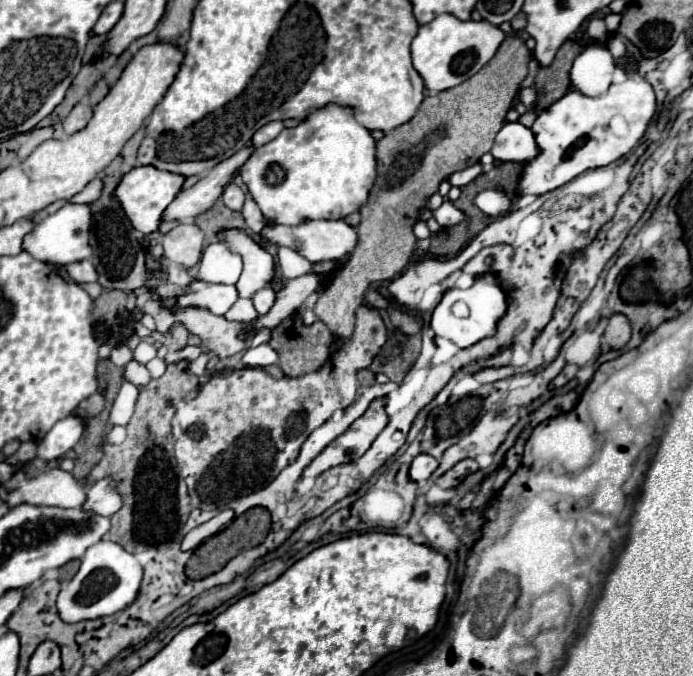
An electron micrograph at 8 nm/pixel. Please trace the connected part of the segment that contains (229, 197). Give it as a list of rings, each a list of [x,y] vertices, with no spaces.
[[[230,182],[228,186],[226,186],[226,190],[224,190],[224,194],[222,194],[222,198],[224,198],[224,204],[230,208],[230,210],[242,210],[242,206],[244,206],[244,190],[238,186],[238,184],[234,184],[234,182]]]

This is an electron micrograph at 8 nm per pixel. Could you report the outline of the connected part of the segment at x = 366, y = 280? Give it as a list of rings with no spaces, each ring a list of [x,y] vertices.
[[[524,12],[516,14],[516,18],[510,22],[510,26],[512,26],[512,34],[508,34],[504,38],[498,52],[492,56],[490,64],[484,66],[484,70],[480,70],[480,74],[476,74],[476,78],[470,78],[468,82],[454,86],[452,90],[444,90],[444,94],[426,96],[422,100],[416,116],[410,122],[384,134],[376,142],[378,182],[370,190],[368,202],[360,208],[362,222],[356,228],[358,244],[356,244],[354,252],[350,254],[348,262],[338,272],[338,276],[334,274],[334,278],[330,282],[326,282],[326,286],[322,288],[322,294],[318,294],[318,302],[314,306],[316,318],[326,324],[326,328],[334,334],[336,340],[344,340],[352,334],[354,312],[362,304],[364,292],[370,286],[370,282],[396,278],[412,260],[412,252],[414,252],[414,244],[416,244],[416,236],[412,234],[412,226],[418,222],[418,208],[424,206],[426,198],[432,196],[434,192],[438,192],[440,182],[446,180],[452,172],[464,170],[472,164],[478,164],[480,158],[486,152],[490,152],[498,130],[504,126],[506,112],[514,104],[520,82],[528,74],[528,62],[532,60],[532,52],[526,48],[524,40],[520,38],[520,30],[524,30],[524,26],[526,26],[526,14]]]

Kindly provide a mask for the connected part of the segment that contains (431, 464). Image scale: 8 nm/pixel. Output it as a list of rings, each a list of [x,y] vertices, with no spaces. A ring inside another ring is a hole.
[[[418,454],[412,464],[410,464],[410,470],[408,470],[408,478],[412,482],[422,482],[422,480],[428,480],[430,474],[436,470],[438,466],[438,460],[428,456],[428,454]]]

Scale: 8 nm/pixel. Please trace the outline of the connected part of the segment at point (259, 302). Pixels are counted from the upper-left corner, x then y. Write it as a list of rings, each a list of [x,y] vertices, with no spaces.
[[[262,288],[252,296],[252,304],[254,304],[258,314],[266,314],[270,310],[272,302],[274,302],[274,290],[272,288]]]

